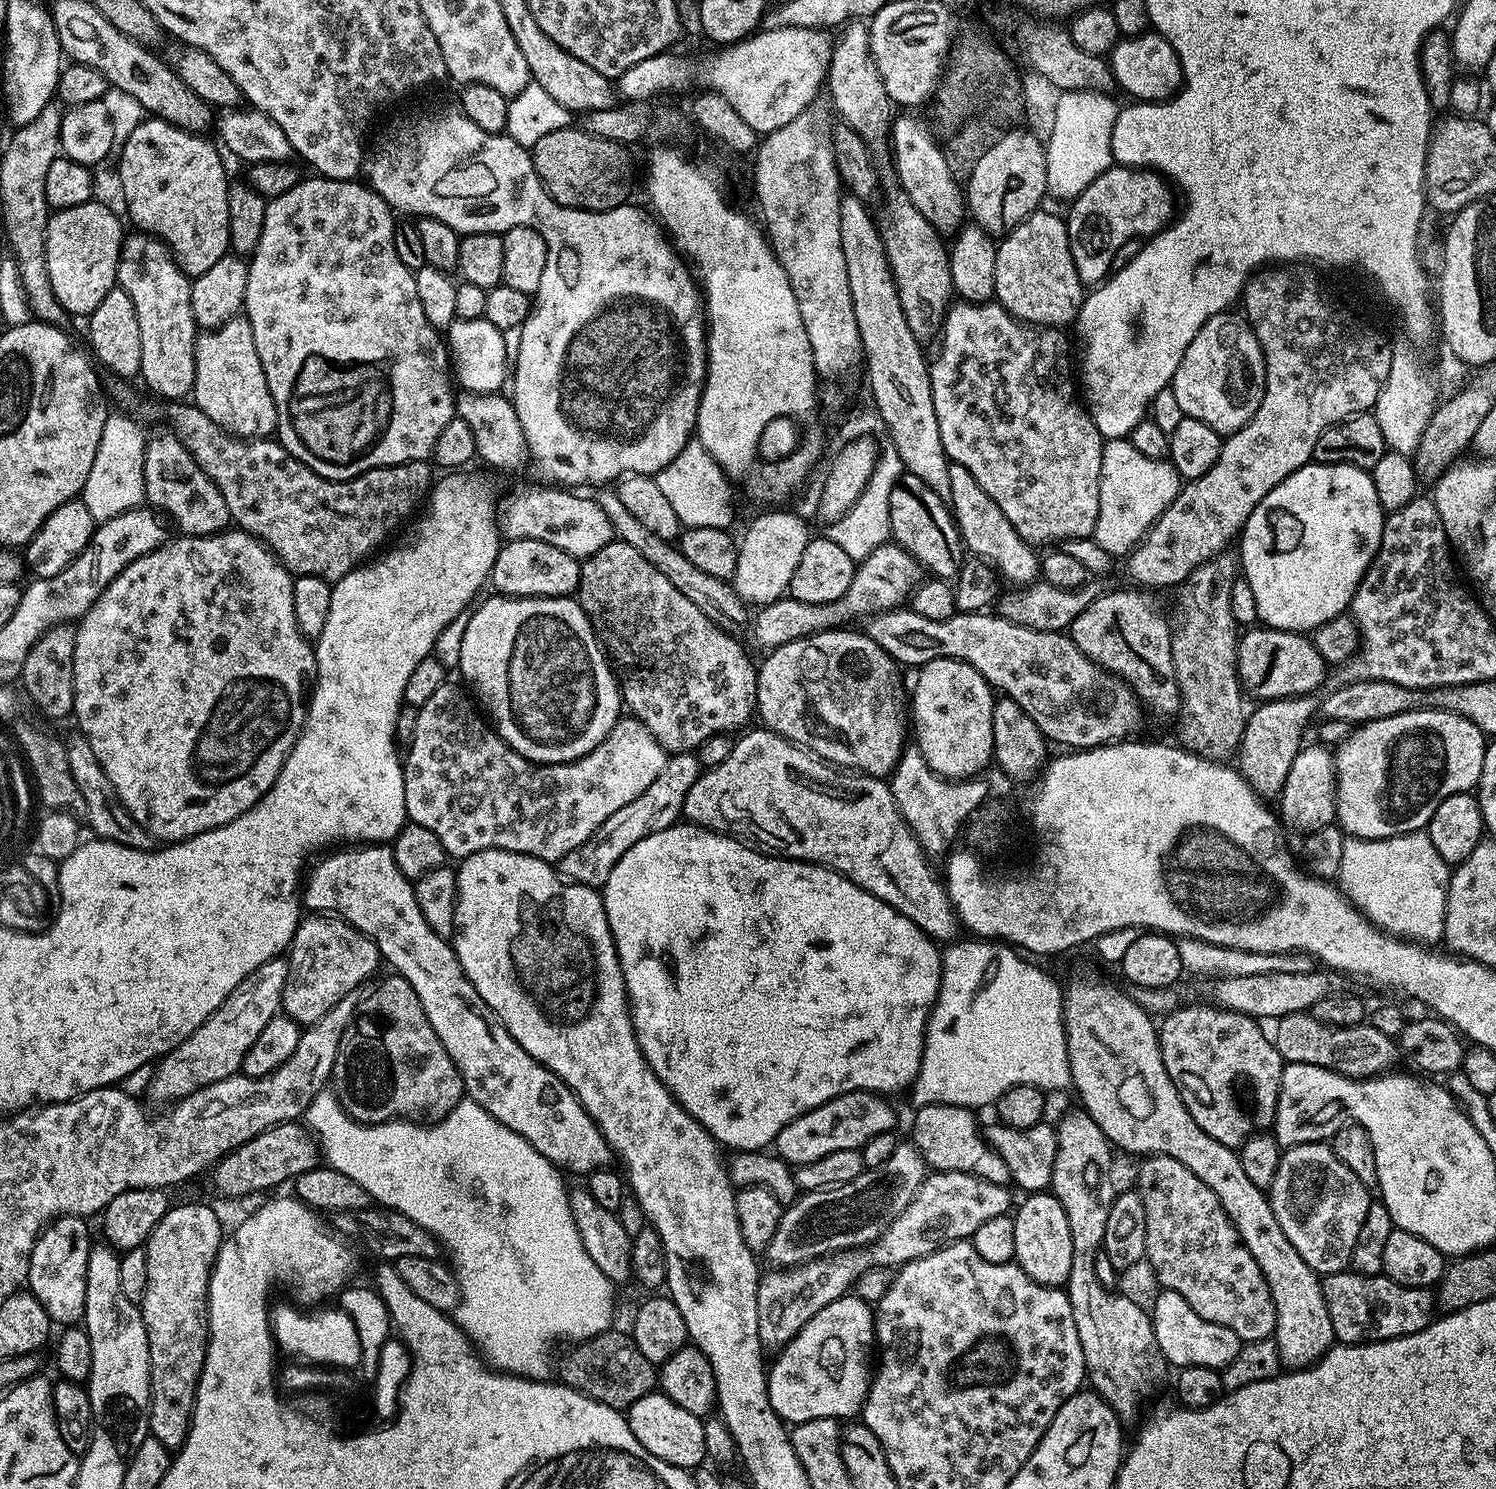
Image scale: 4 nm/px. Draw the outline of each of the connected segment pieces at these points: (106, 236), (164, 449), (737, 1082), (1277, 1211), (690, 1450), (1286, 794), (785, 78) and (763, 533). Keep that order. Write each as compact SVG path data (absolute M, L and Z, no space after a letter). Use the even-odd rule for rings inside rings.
M93 198L82 206L53 211L46 226L46 270L50 274L50 286L54 286L54 294L64 311L73 317L87 317L108 291L117 287L116 271L126 229L98 200Z
M174 434L156 436L144 445L144 499L157 513L180 527L186 536L212 536L233 523L226 498L218 494L218 486L206 478L202 466L194 462L190 450L182 446Z
M677 822L635 842L610 871L609 880L602 887L602 895L628 991L638 1046L650 1070L654 1070L656 1077L684 1107L686 1114L693 1116L725 1149L759 1152L775 1145L784 1126L836 1096L847 1092L872 1092L888 1098L891 1092L911 1089L916 1081L928 1016L936 1005L940 989L941 949L937 941L910 922L910 918L853 880L846 879L841 872L822 864L809 864L807 860L769 854L743 839L714 832L698 824Z
M1328 1142L1296 1144L1292 1148L1283 1149L1277 1172L1266 1192L1272 1202L1274 1218L1278 1218L1278 1226L1282 1226L1282 1231L1286 1233L1286 1238L1290 1238L1294 1250L1298 1250L1298 1254L1306 1258L1306 1266L1313 1268L1321 1277L1345 1271L1351 1265L1358 1230L1362 1229L1367 1210L1374 1201L1368 1194L1370 1188L1359 1180L1358 1175L1354 1174L1341 1158L1338 1158Z
M651 1392L644 1395L626 1410L626 1419L631 1433L643 1448L667 1464L692 1470L705 1461L707 1452L703 1419L684 1410L665 1393Z
M1323 743L1301 747L1299 754L1290 762L1290 774L1286 774L1284 789L1278 803L1283 823L1292 828L1301 828L1304 834L1330 827L1337 823L1336 815L1336 758ZM1309 747L1309 748L1308 748ZM1284 815L1284 816L1283 816ZM1288 823L1288 824L1287 824Z
M779 28L760 30L739 44L724 46L708 64L708 84L738 112L739 117L758 134L767 134L794 122L812 100L821 95L828 78L833 37L819 28Z
M766 512L756 517L737 549L732 579L735 592L752 606L773 604L781 599L789 591L792 576L812 539L811 534L801 518L792 512Z

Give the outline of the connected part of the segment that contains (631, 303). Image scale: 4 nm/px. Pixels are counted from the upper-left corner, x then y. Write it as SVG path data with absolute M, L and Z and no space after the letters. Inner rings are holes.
M453 110L453 112L440 112L437 116L424 116L421 120L416 120L413 124L408 124L405 128L400 128L393 134L389 140L384 140L376 149L371 149L370 155L366 160L366 183L369 188L376 191L388 207L397 213L409 212L409 217L423 218L429 216L438 222L446 222L446 226L450 226L455 232L467 234L470 232L499 232L501 234L509 232L514 226L530 226L534 230L538 230L538 234L542 234L542 238L546 242L546 270L542 270L542 282L538 282L538 290L534 293L532 301L532 312L525 318L523 324L520 325L520 345L518 346L518 358L514 361L514 371L510 376L510 388L512 384L512 392L510 391L510 399L514 410L518 414L518 422L522 422L522 434L528 443L528 455L531 463L537 464L546 475L560 486L574 486L570 484L592 484L591 486L608 486L620 479L621 476L633 472L634 474L642 474L643 476L655 476L657 472L661 472L666 466L670 466L670 462L674 462L674 458L678 458L678 454L682 454L682 446L686 446L688 441L693 439L696 430L696 415L698 414L698 406L702 398L702 390L704 389L704 379L708 377L708 338L706 335L706 317L704 314L704 306L702 303L702 292L698 287L697 281L694 279L694 272L686 263L683 256L672 246L671 239L666 238L662 231L661 225L647 211L643 212L640 208L635 208L632 202L620 204L617 208L611 208L605 212L587 212L581 208L567 208L562 206L552 195L544 189L544 184L538 178L538 174L534 170L534 162L529 149L523 148L518 142L514 142L514 138L510 138L506 134L499 132L487 132L482 130L482 126L474 123L466 113Z

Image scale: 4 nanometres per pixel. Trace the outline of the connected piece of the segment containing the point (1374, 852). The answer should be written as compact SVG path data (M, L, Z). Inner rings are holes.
M1421 830L1380 840L1345 839L1338 887L1384 932L1436 946L1445 939L1449 875L1450 864L1435 849L1427 831Z

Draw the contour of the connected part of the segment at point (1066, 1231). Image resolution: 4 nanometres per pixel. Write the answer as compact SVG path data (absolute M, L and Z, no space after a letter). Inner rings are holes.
M1043 1190L1027 1195L1013 1215L1015 1261L1032 1280L1042 1285L1061 1287L1068 1280L1073 1243L1066 1212L1055 1195Z

